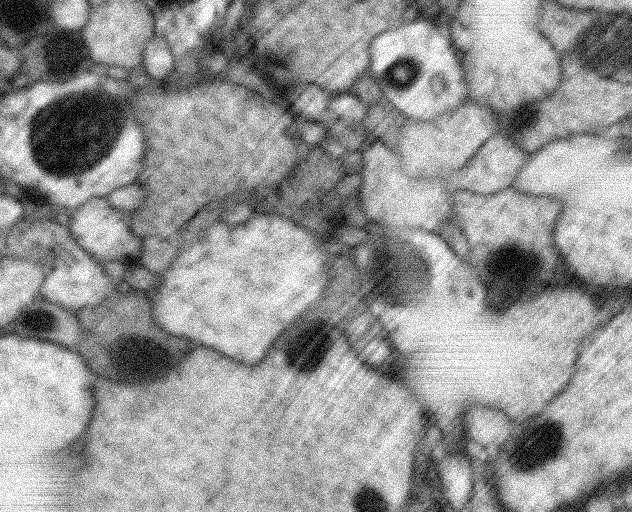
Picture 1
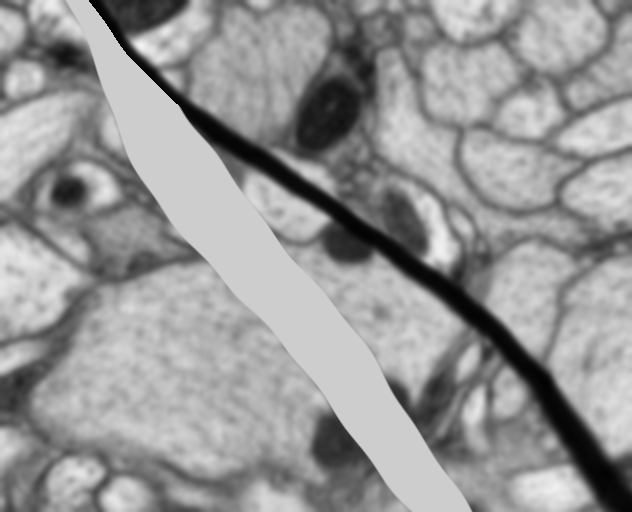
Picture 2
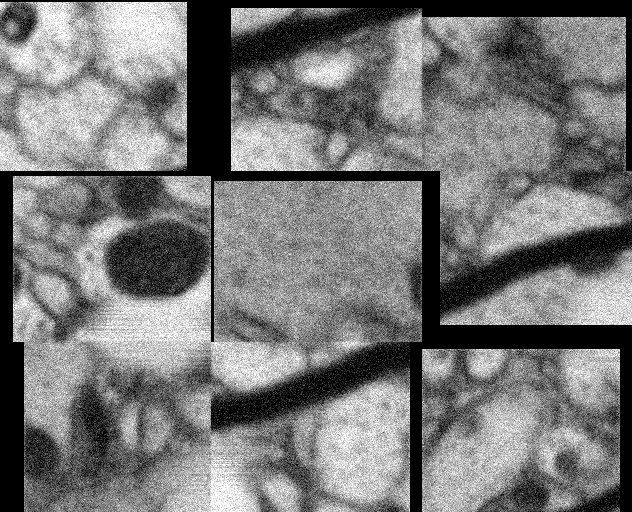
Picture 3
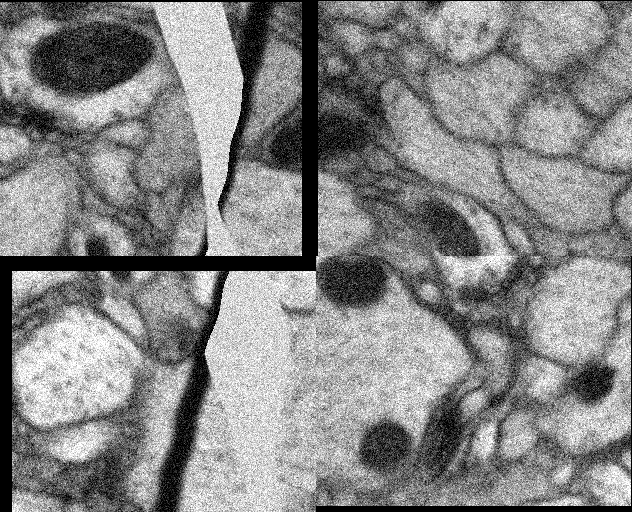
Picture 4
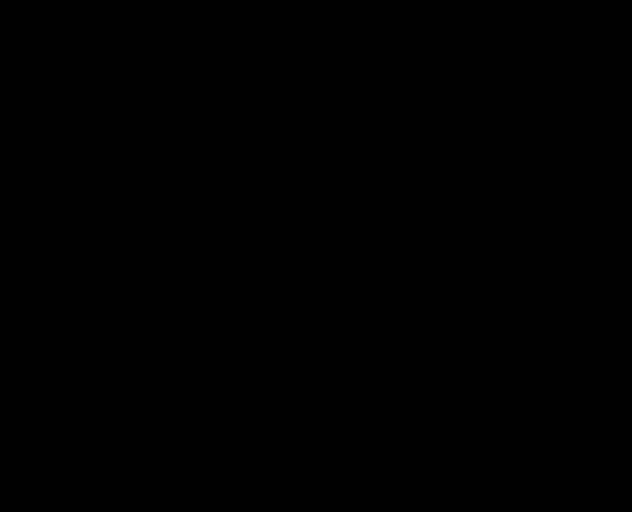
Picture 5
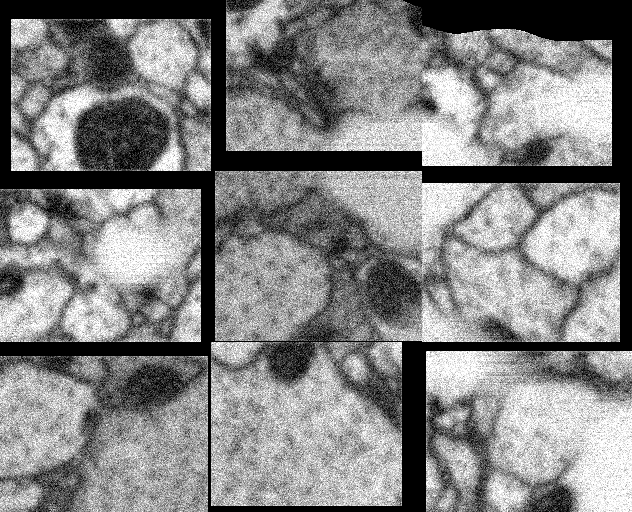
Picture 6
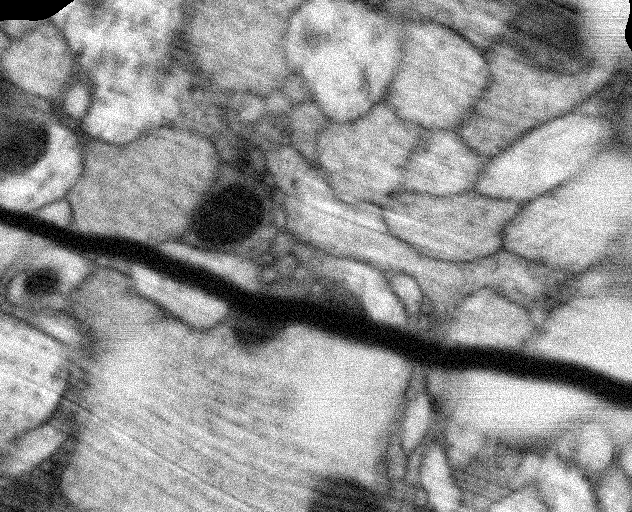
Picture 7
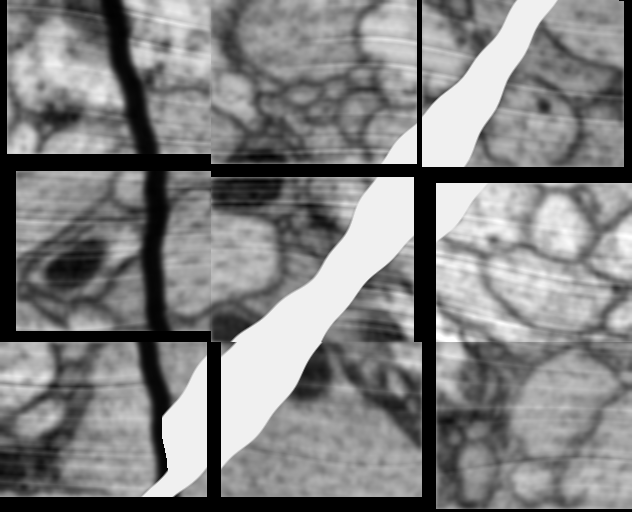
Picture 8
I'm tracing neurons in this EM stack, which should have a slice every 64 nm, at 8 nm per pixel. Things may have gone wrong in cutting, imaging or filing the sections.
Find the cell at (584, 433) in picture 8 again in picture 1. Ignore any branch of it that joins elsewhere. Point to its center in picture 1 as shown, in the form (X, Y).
(531, 358)

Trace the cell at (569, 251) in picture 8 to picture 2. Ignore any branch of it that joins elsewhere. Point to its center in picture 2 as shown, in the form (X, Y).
(534, 111)

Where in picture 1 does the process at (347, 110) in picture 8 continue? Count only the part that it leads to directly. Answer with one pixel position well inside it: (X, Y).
(383, 122)

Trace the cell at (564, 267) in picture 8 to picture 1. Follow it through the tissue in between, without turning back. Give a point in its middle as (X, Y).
(511, 236)

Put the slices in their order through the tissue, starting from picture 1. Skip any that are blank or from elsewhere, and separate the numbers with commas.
1, 6, 3, 4, 2, 7, 8

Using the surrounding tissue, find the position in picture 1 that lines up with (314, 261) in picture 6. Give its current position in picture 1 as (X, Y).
(312, 248)

